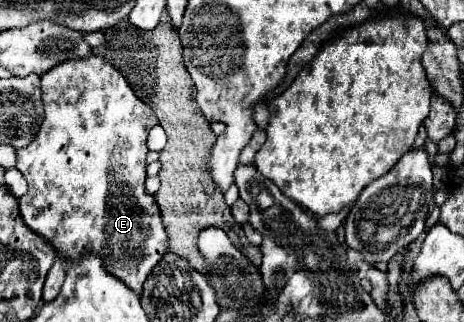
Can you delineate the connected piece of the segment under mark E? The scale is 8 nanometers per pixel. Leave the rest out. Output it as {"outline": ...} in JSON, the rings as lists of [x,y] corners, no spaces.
{"outline":[[[97,55],[53,67],[41,77],[41,97],[45,105],[41,129],[27,147],[17,149],[17,169],[29,185],[29,191],[19,199],[23,221],[69,261],[87,253],[101,255],[111,275],[141,293],[149,271],[169,245],[159,207],[153,195],[145,193],[147,133],[157,125],[157,115],[133,93],[123,75],[115,67],[105,67]]]}

